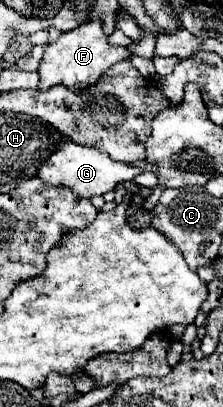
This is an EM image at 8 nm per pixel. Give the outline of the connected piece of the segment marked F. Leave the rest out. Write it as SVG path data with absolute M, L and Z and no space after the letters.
M93 18L83 22L81 26L63 32L57 42L47 44L45 52L43 52L43 60L39 66L39 76L41 76L41 86L39 90L47 90L55 84L65 84L67 88L87 88L93 86L109 66L129 58L131 52L125 46L113 46L109 44L109 36L103 30L103 20L101 18Z

